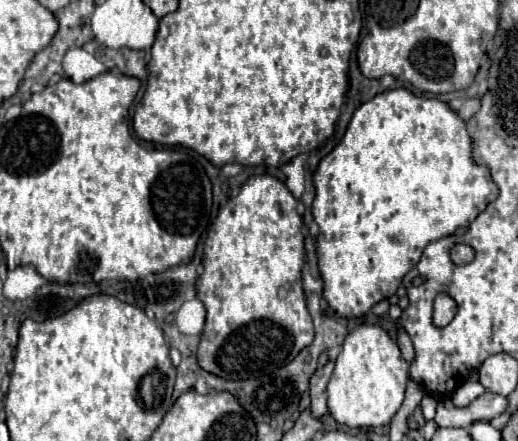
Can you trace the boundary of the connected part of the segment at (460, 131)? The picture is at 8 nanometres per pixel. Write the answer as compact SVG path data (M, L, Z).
M396 88L396 90L386 90L382 94L376 94L372 100L364 102L354 112L340 144L326 158L320 160L318 170L314 174L314 188L316 188L316 198L314 198L314 204L312 204L312 214L314 214L316 224L320 226L318 268L320 268L320 274L322 274L322 280L324 280L324 298L328 300L330 308L336 314L346 316L346 318L364 316L382 298L390 298L392 294L396 294L404 274L410 272L418 264L418 260L422 256L422 250L430 242L438 240L438 238L444 238L444 236L450 236L460 226L468 226L482 212L482 208L498 196L498 188L490 178L490 170L486 166L478 166L472 160L472 138L466 130L466 122L446 102L442 102L438 98L418 98L414 92L410 92L406 88Z

